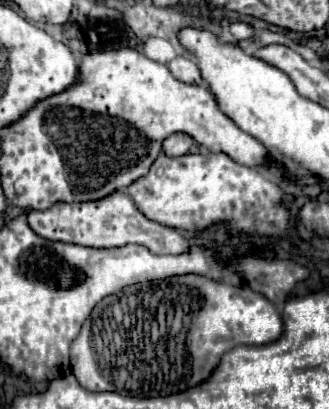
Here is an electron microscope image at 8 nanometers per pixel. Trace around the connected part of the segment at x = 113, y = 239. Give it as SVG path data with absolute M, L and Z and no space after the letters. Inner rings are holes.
M118 190L98 202L80 202L80 204L66 204L56 202L48 210L30 210L28 212L28 224L32 230L46 238L46 240L60 240L80 246L92 246L92 248L112 248L112 246L124 246L124 244L142 244L150 248L156 254L180 254L190 244L184 236L180 236L174 228L162 226L154 220L148 220L134 200L128 196L126 190Z

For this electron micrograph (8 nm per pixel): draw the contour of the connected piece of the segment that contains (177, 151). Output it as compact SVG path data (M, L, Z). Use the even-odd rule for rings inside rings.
M178 132L178 134L170 134L170 136L164 140L162 150L164 150L166 156L184 156L184 154L190 152L192 144L194 144L194 140L192 140L188 134L180 134L180 132Z

